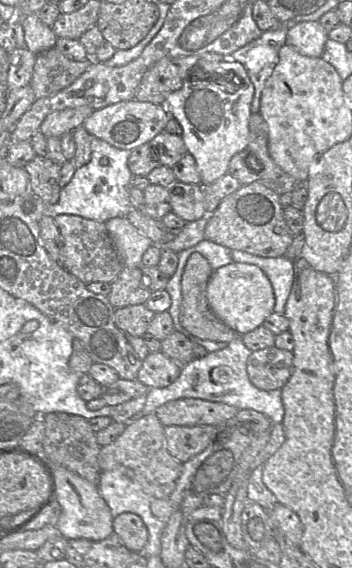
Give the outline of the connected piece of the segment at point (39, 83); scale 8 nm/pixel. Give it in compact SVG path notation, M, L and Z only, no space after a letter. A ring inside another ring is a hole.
M55 47L36 55L30 81L36 99L48 97L76 81L95 60L71 60Z

